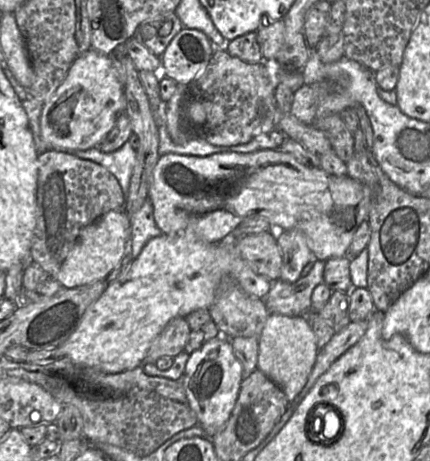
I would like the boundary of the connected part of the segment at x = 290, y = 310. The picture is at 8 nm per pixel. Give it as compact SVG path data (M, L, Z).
M319 260L313 265L312 270L306 276L301 277L296 282L287 283L281 280L273 281L269 292L262 298L269 314L296 317L312 309L311 295L314 288L324 282L324 268L325 261Z

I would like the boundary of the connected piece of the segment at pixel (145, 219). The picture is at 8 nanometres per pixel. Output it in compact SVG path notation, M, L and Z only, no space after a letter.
M148 198L138 211L129 216L131 221L131 255L135 259L149 240L163 233L156 225L153 205Z

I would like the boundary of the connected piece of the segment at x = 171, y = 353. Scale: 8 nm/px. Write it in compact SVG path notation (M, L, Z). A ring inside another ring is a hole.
M185 317L173 318L150 346L144 364L155 364L163 357L175 357L184 351L191 329Z

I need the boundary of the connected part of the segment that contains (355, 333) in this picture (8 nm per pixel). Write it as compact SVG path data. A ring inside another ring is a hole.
M368 319L359 322L351 321L342 329L336 331L331 340L323 348L319 349L315 364L305 387L292 402L289 402L286 412L266 437L265 441L268 441L267 444L269 444L285 426L297 406L309 393L318 378L322 376L342 354L361 339L367 327Z

